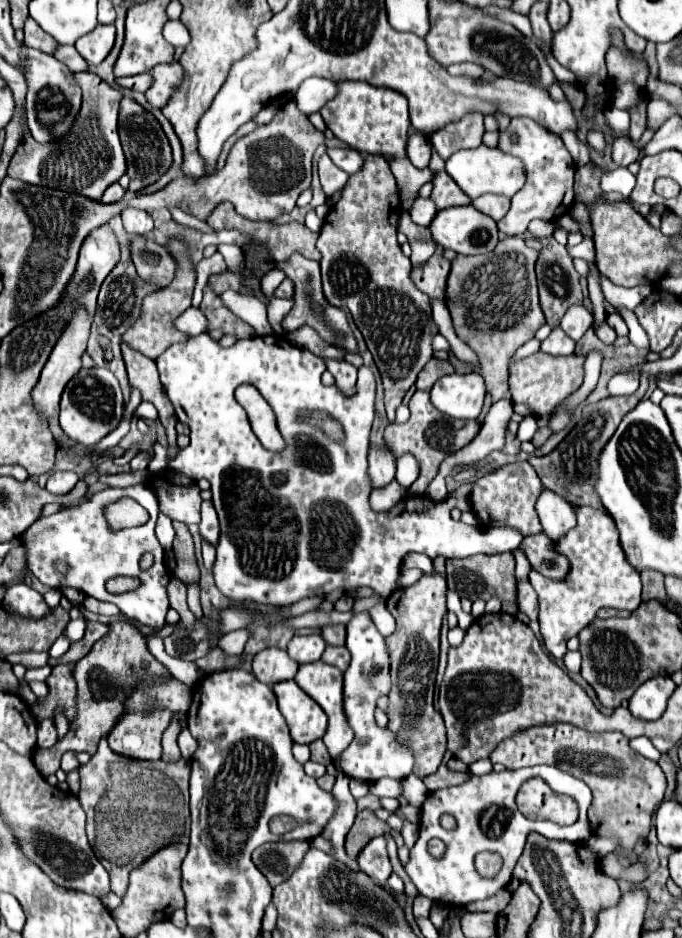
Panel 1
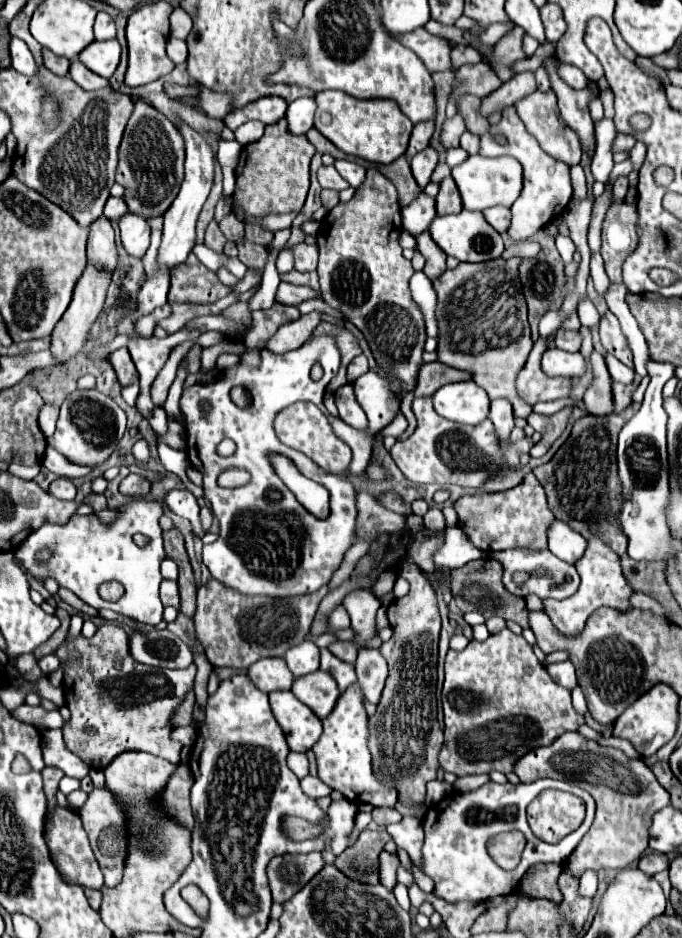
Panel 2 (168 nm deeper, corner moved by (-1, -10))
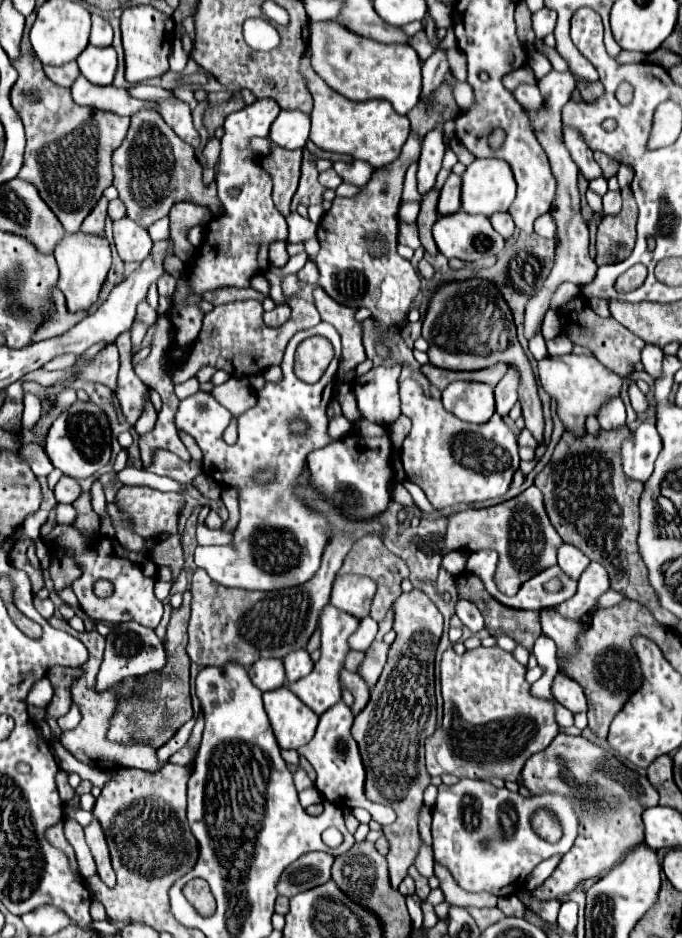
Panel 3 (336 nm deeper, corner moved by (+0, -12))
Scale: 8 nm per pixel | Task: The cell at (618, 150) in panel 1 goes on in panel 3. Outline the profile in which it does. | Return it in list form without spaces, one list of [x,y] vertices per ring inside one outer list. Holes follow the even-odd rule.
[[[607,192],[603,196],[603,212],[605,214],[617,214],[621,210],[621,194],[619,192]]]

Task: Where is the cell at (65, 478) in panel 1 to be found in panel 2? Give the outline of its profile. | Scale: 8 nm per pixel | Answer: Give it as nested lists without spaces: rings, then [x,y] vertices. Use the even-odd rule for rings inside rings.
[[[56,478],[52,484],[50,484],[50,490],[48,490],[52,496],[60,498],[60,500],[74,500],[76,496],[76,486],[70,478]]]

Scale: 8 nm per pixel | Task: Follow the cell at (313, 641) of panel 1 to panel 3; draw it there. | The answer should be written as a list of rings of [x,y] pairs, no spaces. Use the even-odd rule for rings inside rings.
[[[305,648],[287,654],[283,658],[283,664],[285,664],[285,672],[287,672],[287,682],[295,682],[313,670],[313,660]]]

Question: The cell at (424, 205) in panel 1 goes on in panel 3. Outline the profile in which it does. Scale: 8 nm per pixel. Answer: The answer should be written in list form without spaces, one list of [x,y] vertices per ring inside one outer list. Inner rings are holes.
[[[411,164],[411,166],[407,168],[407,176],[405,176],[403,202],[421,202],[421,200],[423,200],[423,194],[419,194],[419,190],[417,190],[415,172],[417,172],[417,164]]]

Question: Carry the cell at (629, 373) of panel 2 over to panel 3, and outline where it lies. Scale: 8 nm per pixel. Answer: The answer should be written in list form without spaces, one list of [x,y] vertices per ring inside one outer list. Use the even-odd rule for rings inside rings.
[[[629,380],[629,398],[631,398],[631,406],[635,412],[639,416],[643,416],[645,410],[647,410],[647,406],[649,406],[649,402],[645,398],[645,394],[639,390],[639,386],[633,380]]]

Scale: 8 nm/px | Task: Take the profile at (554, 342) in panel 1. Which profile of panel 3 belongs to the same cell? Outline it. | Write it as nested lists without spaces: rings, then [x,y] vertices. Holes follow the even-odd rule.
[[[567,354],[567,356],[547,356],[539,360],[539,380],[545,392],[557,400],[557,414],[561,422],[565,424],[567,430],[583,436],[585,432],[585,418],[589,414],[597,416],[599,406],[611,398],[617,396],[621,390],[621,376],[607,370],[595,356],[577,356],[577,354]]]

